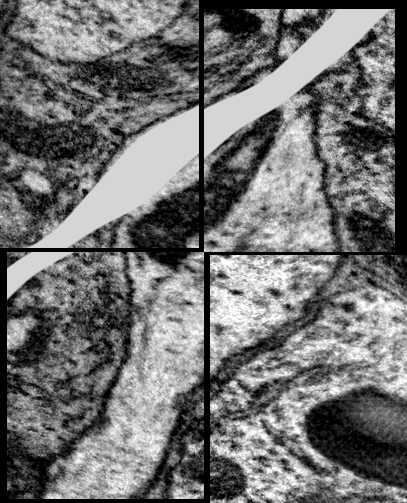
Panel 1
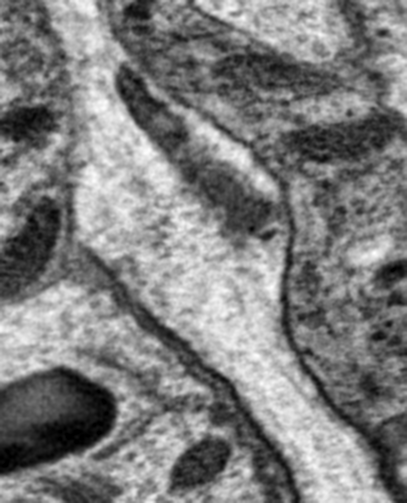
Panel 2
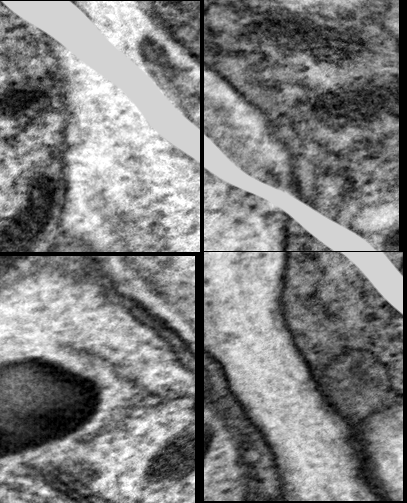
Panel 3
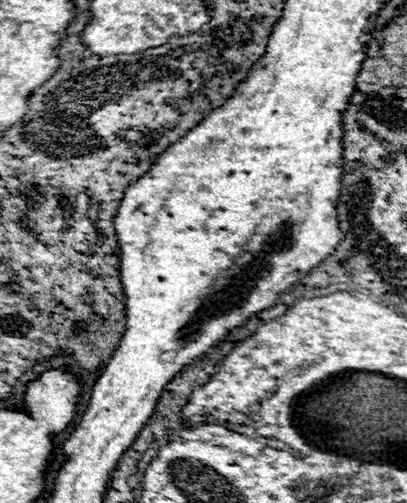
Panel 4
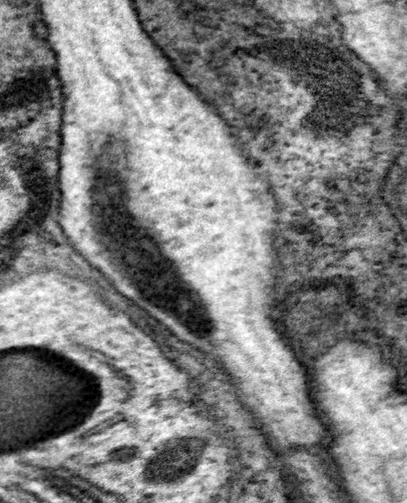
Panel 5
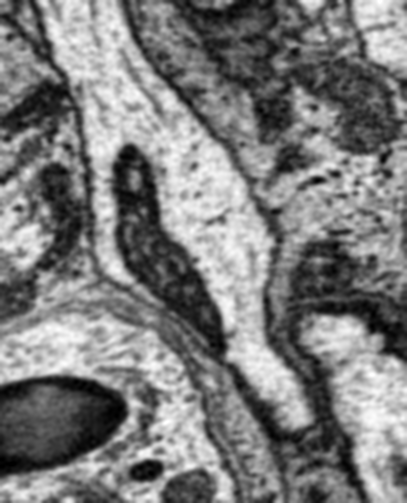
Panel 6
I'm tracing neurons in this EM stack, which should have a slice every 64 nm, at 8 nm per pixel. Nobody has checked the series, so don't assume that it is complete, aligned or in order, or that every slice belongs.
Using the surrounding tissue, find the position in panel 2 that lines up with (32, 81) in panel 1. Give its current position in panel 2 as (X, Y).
(349, 94)

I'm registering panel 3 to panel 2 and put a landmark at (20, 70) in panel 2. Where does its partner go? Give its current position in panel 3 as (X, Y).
(16, 54)

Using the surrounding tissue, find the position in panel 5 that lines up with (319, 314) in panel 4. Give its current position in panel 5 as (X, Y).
(75, 294)

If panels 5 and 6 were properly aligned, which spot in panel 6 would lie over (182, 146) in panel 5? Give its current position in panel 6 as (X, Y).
(197, 170)

